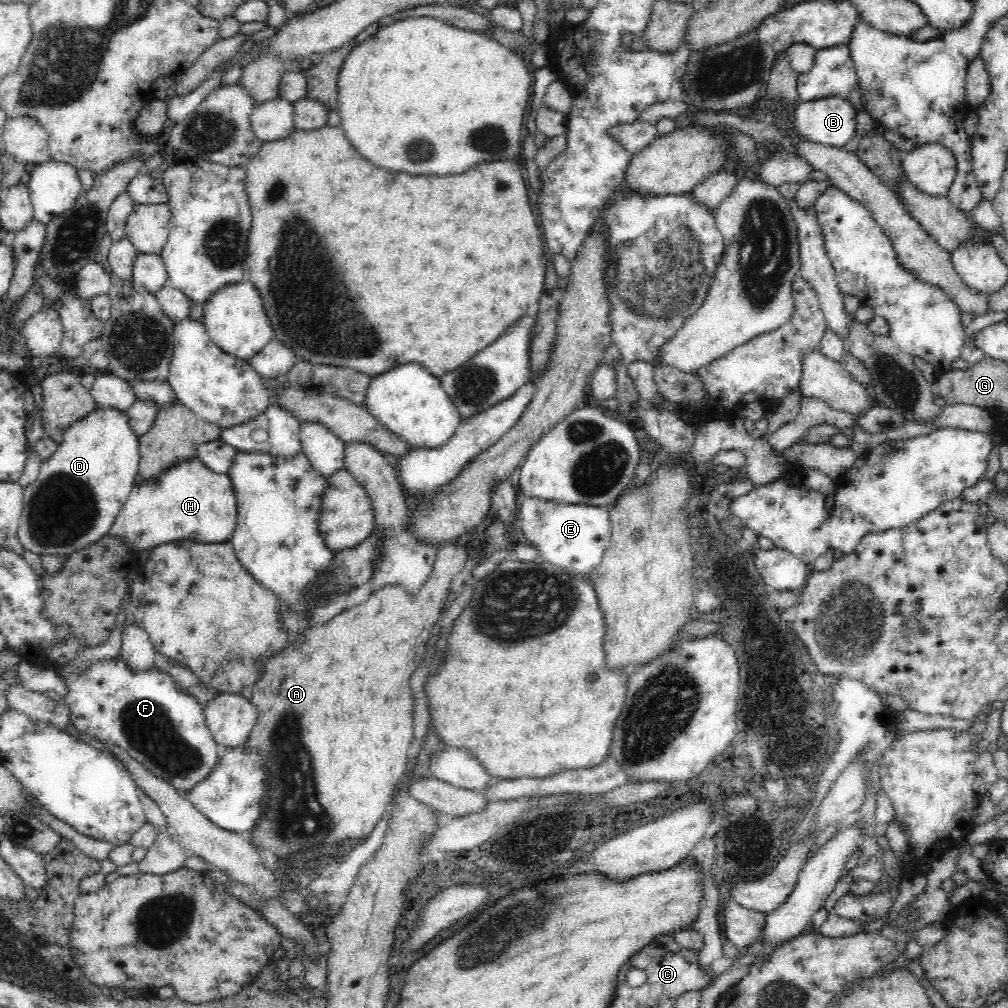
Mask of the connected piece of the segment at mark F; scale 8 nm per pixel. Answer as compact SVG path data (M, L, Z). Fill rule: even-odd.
M122 658L118 659L118 661L106 659L95 665L89 666L87 671L81 675L68 675L65 683L69 691L64 701L70 706L70 711L72 711L72 725L76 726L81 733L92 739L95 744L104 742L109 744L109 746L116 745L120 747L122 751L128 753L128 755L136 759L138 763L142 763L142 766L148 769L154 777L158 777L158 779L172 784L176 792L184 793L184 796L186 796L195 784L209 777L209 774L218 766L219 756L218 753L216 753L217 744L206 725L203 706L193 696L185 695L182 691L178 691L176 685L174 685L174 679L172 679L168 673L160 671L156 666L145 673L132 673L132 671L124 665Z

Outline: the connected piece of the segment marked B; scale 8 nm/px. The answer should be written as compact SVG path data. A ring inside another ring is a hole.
M842 98L814 99L812 102L801 101L794 109L793 128L803 142L820 144L826 147L844 147L856 133L857 111Z

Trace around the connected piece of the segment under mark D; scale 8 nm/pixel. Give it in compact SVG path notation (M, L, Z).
M97 407L83 419L71 424L62 434L58 450L50 458L42 460L37 479L23 488L21 523L17 530L20 544L28 550L43 554L69 557L108 536L116 517L138 482L139 438L130 429L130 423L122 411Z

